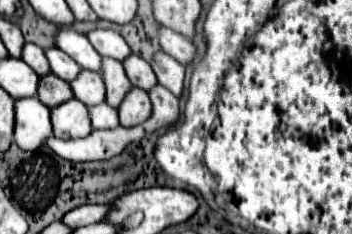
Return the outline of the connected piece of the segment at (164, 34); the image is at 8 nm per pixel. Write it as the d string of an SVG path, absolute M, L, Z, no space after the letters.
M158 25L158 41L162 51L166 51L168 55L172 55L176 61L180 61L182 65L188 65L194 57L194 45L180 33L174 33L172 29Z

